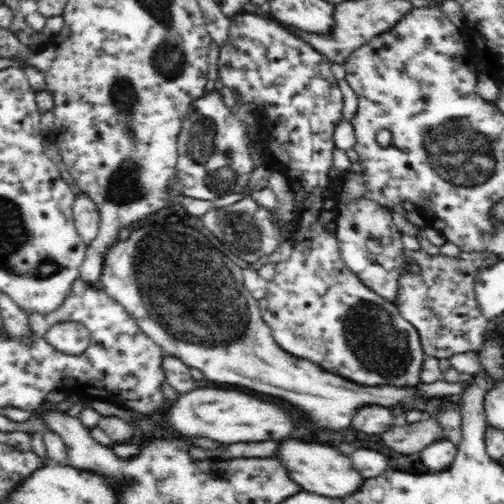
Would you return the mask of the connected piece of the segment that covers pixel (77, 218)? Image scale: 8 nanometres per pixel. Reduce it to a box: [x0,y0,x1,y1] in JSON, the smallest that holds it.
[73,195,101,246]

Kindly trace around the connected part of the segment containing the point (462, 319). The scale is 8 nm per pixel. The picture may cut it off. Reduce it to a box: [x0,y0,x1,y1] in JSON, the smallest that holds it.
[394,248,502,359]

